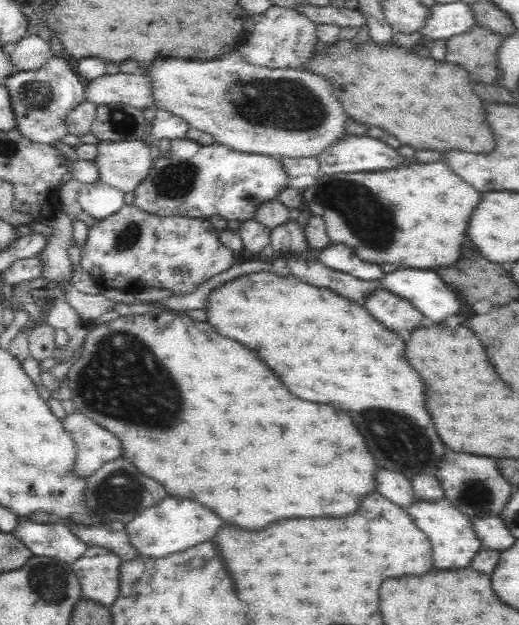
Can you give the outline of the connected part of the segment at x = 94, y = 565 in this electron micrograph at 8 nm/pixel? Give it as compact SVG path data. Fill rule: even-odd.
M87 547L71 564L81 594L103 606L112 605L119 590L118 570L121 559L104 547Z

